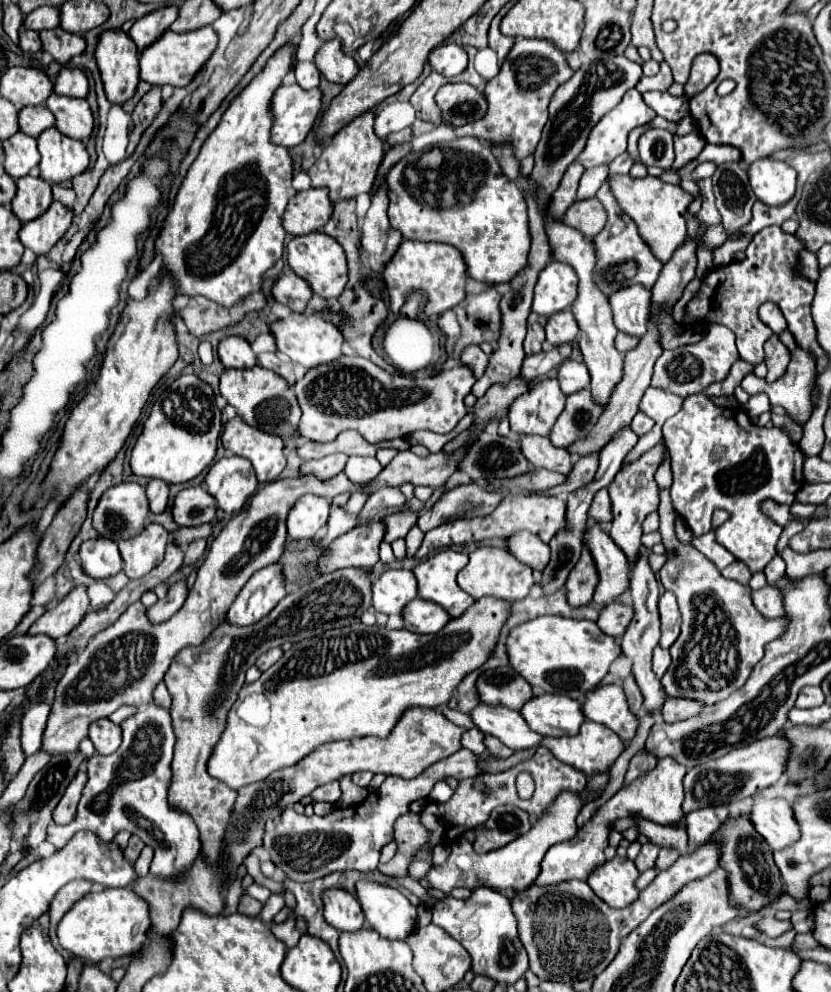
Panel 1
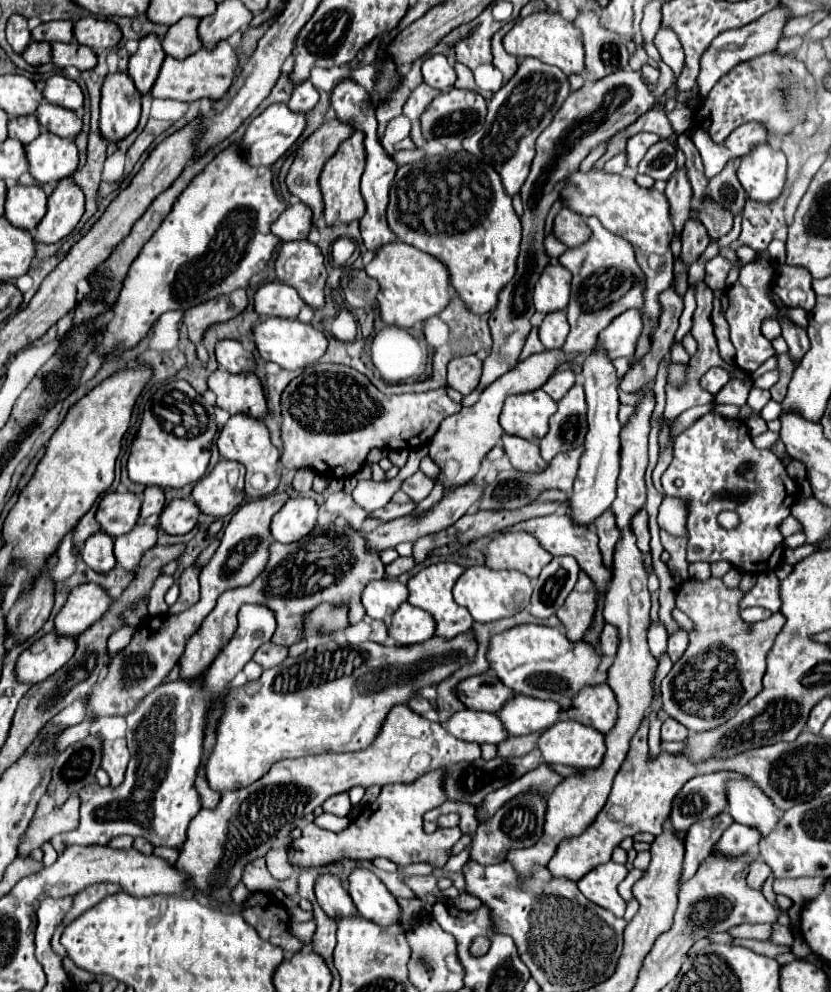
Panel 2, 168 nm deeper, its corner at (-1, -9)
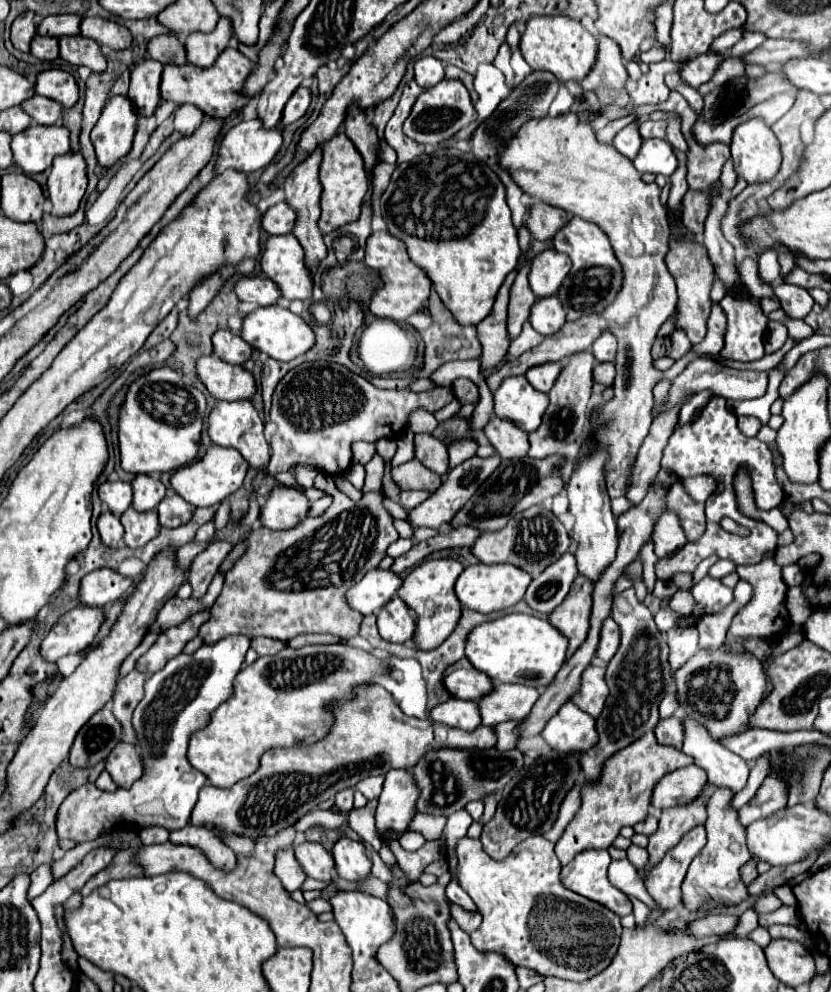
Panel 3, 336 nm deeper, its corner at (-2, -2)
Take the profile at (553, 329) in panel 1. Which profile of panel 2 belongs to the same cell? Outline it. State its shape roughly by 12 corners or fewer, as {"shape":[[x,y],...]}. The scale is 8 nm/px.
{"shape":[[564,311],[548,313],[538,329],[546,349],[560,349],[568,337]]}

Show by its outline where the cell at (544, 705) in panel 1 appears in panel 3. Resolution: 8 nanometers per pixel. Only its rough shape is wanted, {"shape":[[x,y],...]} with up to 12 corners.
{"shape":[[499,684],[479,700],[483,726],[525,720],[539,690]]}

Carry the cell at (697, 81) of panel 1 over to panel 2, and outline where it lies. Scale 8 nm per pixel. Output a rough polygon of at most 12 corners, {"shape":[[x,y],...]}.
{"shape":[[786,9],[720,33],[700,61],[698,91],[734,65],[774,51]]}

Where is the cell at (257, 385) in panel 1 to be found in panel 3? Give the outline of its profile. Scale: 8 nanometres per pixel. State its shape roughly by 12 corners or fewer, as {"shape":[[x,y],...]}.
{"shape":[[199,358],[197,374],[215,400],[251,400],[249,370]]}

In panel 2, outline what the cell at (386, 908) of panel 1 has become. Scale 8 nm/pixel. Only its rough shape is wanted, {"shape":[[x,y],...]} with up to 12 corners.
{"shape":[[352,869],[348,893],[362,917],[398,923],[400,907],[370,869]]}

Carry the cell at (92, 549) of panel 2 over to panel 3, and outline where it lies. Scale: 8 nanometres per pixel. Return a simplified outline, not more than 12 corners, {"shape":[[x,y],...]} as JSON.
{"shape":[[105,510],[97,520],[101,542],[119,548],[123,526]]}

